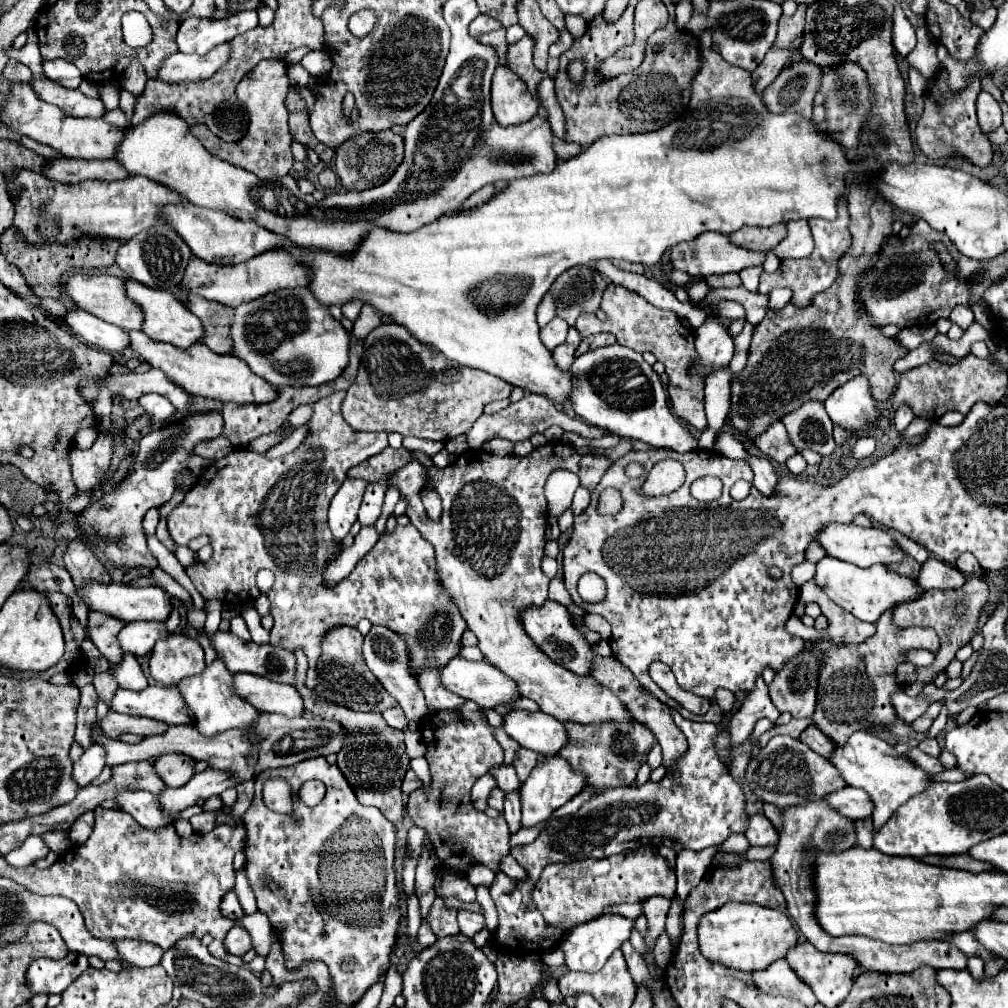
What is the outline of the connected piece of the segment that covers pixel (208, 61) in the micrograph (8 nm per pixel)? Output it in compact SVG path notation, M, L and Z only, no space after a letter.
M220 43L220 47L212 49L208 55L176 53L176 55L170 55L162 63L158 79L166 81L166 83L210 79L224 63L228 63L230 55L232 55L230 43Z

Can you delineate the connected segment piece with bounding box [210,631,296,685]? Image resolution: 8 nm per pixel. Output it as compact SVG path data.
M218 631L216 635L212 635L210 645L224 659L226 667L232 673L252 673L252 675L260 675L270 681L288 683L288 685L296 683L296 655L292 651L284 651L284 649L272 647L272 645L256 645L254 641L242 641L240 637L236 637L230 631L228 633Z

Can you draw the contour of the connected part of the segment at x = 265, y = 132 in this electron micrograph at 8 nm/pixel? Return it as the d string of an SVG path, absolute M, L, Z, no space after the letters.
M260 61L254 67L254 71L250 71L250 75L238 83L238 89L236 89L238 99L242 101L242 105L250 115L250 127L246 137L238 143L226 143L216 135L212 135L204 125L192 127L190 133L194 133L212 155L240 169L246 169L260 179L278 179L280 175L288 175L294 163L292 159L294 137L288 129L288 109L286 109L288 89L290 89L290 83L286 75L286 65L280 61Z

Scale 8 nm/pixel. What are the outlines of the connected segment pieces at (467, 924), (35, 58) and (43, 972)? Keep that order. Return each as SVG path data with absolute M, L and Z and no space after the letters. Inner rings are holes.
M458 911L458 923L460 923L460 933L466 935L468 939L472 939L486 925L484 917L480 913L472 913L472 911Z
M30 27L28 29L28 41L22 49L7 49L6 55L10 59L18 59L20 63L24 63L26 67L30 67L36 75L42 73L42 55L36 43L36 29Z
M68 953L64 959L36 959L28 967L26 979L34 993L56 993L60 995L70 983L78 979L88 969L86 955Z

